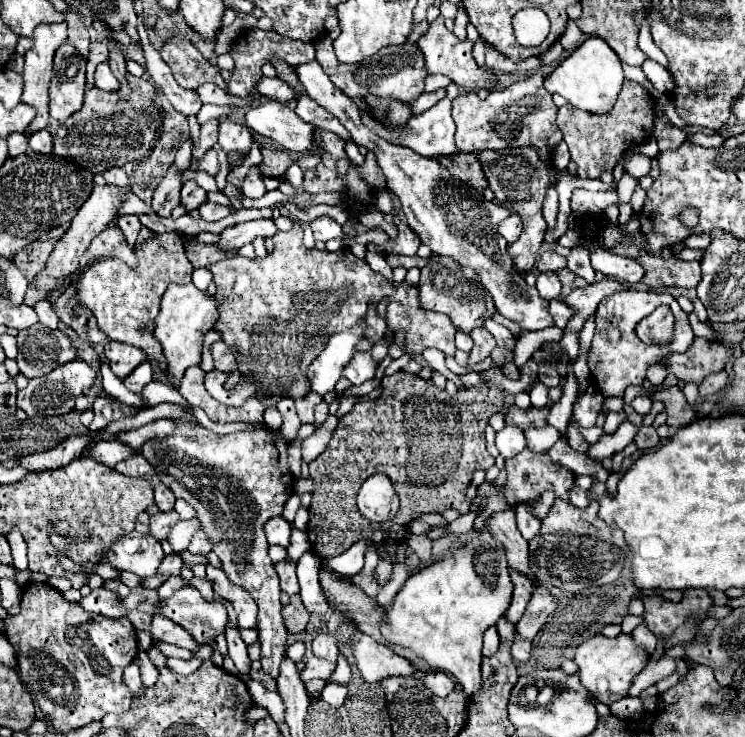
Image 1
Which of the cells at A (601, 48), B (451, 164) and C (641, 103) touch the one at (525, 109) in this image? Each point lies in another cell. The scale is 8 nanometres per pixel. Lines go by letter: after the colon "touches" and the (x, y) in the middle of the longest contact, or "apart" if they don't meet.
A: touches (545, 87)
B: touches (468, 151)
C: touches (558, 124)

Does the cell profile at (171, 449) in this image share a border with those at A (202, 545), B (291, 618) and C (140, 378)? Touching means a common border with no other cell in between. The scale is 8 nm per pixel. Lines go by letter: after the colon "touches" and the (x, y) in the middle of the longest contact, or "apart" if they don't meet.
A: touches (210, 539)
B: touches (282, 621)
C: apart

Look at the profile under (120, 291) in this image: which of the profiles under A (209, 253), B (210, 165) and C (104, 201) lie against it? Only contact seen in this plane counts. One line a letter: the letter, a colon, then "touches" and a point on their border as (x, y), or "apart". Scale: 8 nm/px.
A: touches (186, 253)
B: apart
C: touches (74, 272)

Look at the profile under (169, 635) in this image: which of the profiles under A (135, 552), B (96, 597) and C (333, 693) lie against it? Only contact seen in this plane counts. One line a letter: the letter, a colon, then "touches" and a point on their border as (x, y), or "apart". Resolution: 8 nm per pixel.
A: apart
B: apart
C: apart

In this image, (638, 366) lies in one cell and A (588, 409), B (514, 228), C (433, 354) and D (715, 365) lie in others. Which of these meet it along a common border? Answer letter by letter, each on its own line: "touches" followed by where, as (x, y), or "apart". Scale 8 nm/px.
A: touches (598, 389)
B: apart
C: apart
D: touches (682, 352)

